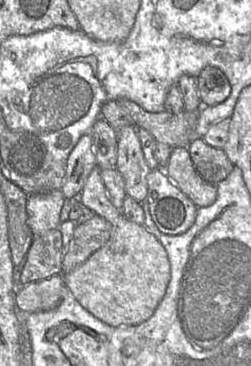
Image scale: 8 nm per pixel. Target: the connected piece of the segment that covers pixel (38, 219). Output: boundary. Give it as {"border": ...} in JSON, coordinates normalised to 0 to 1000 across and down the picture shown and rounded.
{"border":[[[207,519],[112,536],[104,579],[112,615],[131,645],[235,623],[239,582],[259,552],[243,519]]]}

